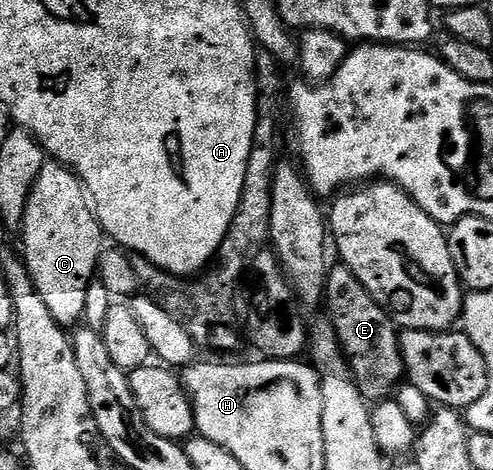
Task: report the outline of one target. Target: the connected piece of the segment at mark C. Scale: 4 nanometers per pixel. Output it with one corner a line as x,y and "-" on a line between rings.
47,162
42,166
41,174
34,182
29,195
22,227
23,234
24,264
28,267
38,294
42,294
42,302
46,302
46,307
49,308
50,314
54,314
58,323
65,326
79,325
86,310
87,288
92,280
97,279
96,267
101,267
102,264
102,249
105,247
103,244
106,244
106,237
96,220
96,213
84,185
80,183
80,177
65,164

